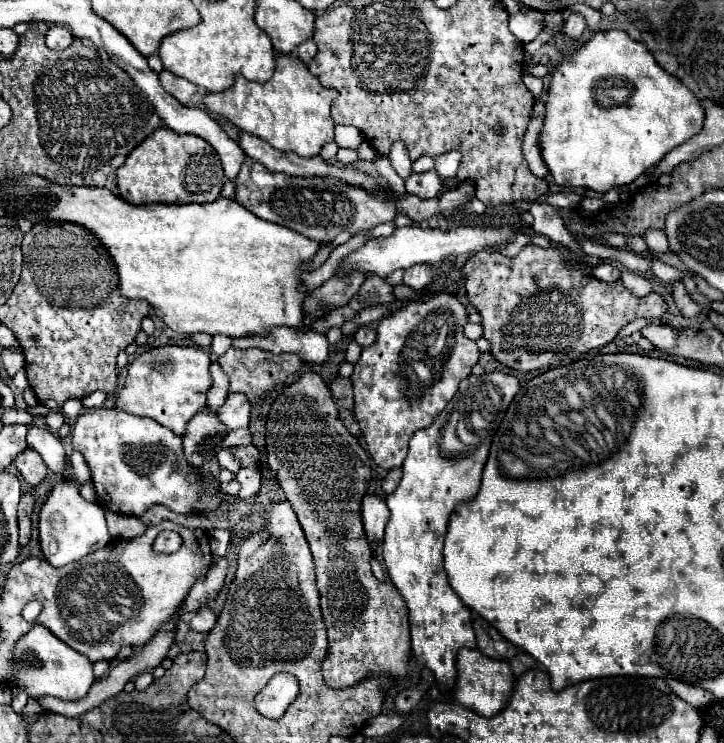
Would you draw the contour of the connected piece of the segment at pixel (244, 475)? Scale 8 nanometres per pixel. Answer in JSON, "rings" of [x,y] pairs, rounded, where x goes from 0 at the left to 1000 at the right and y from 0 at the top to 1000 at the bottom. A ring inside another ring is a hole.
{"rings":[[[341,627],[341,630],[333,630],[327,635],[327,646],[333,651],[333,659],[330,659],[330,670],[338,673],[338,670],[349,670],[355,662],[358,662],[358,654],[360,654],[360,633],[358,627]]]}

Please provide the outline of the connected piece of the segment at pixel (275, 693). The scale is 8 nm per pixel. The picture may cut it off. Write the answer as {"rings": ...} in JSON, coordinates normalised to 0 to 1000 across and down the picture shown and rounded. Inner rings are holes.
{"rings":[[[383,907],[377,915],[352,937],[352,956],[374,969],[394,961],[399,948],[413,937],[413,918],[402,907]]]}

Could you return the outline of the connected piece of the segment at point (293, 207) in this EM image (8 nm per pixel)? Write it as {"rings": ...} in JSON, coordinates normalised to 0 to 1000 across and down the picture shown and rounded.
{"rings":[[[338,213],[327,237],[325,269],[352,291],[396,304],[443,328],[460,326],[463,318],[474,310],[493,315],[496,310],[512,310],[546,293],[543,275],[532,275],[532,269],[515,269],[515,264],[504,264],[499,253],[488,253],[454,240],[407,240],[396,234],[372,234],[358,218],[344,213]]]}

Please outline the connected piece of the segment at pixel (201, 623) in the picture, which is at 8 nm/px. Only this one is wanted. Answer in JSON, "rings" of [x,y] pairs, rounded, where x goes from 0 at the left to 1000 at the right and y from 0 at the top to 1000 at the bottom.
{"rings":[[[278,818],[261,837],[267,851],[289,851],[297,843],[297,826],[291,818]]]}

